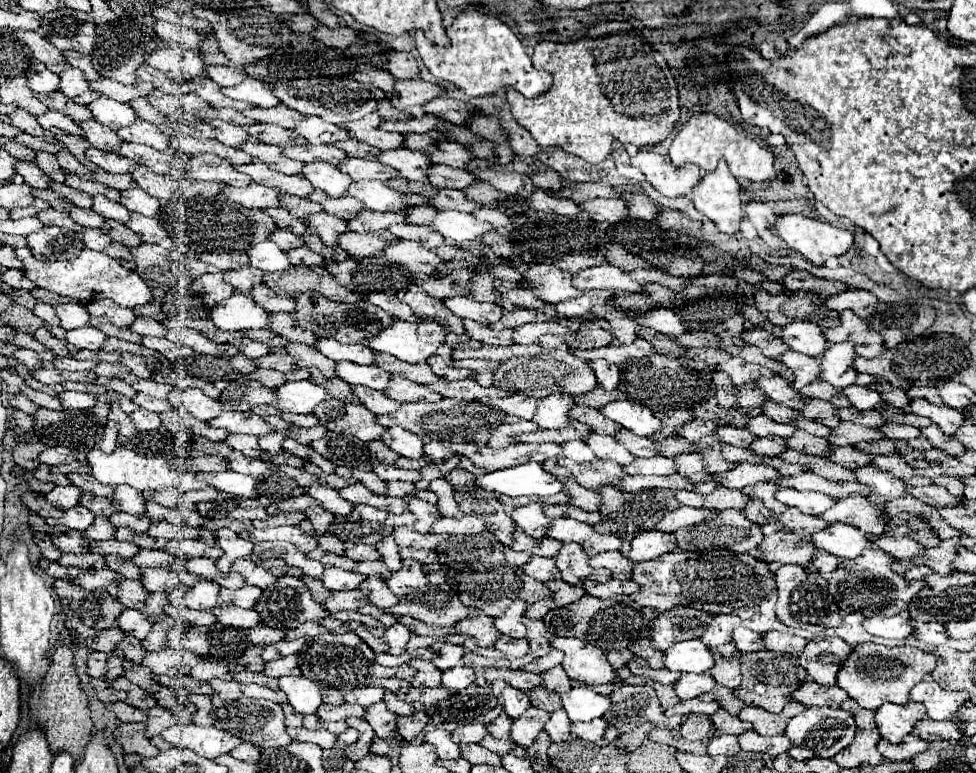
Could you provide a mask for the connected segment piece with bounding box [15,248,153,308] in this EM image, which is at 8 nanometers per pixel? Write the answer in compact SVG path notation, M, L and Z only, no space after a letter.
M17 248L15 254L23 262L21 272L31 282L35 282L35 286L45 288L53 294L73 298L73 300L79 300L85 304L91 300L109 298L115 304L119 304L121 308L135 308L135 306L141 306L141 304L147 304L153 300L151 286L147 286L139 278L137 272L123 268L119 260L107 256L105 252L95 252L95 250L85 248L85 250L81 250L81 254L77 258L63 260L63 262L39 262L31 256L31 252L27 248Z

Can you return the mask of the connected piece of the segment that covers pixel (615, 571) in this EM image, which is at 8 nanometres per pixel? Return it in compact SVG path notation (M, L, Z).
M601 552L589 560L589 566L609 570L611 578L615 578L615 580L629 580L633 562L623 558L623 554L619 554L619 552Z

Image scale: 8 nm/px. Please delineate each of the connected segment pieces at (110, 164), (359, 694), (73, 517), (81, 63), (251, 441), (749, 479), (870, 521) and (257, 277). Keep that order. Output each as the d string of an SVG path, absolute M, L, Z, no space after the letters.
M87 148L85 150L85 158L89 162L93 162L95 166L105 168L111 174L123 174L123 172L129 172L135 166L135 162L131 162L127 158L121 158L119 154L99 150L99 148Z
M365 686L365 688L353 688L349 692L343 694L343 700L345 702L351 702L351 704L361 704L361 706L369 706L369 704L375 704L375 702L381 702L383 700L383 688L377 688L377 686Z
M77 504L73 508L65 510L61 518L49 518L47 524L51 524L51 526L63 524L63 526L67 526L71 530L79 530L81 532L81 530L87 530L93 524L93 514L87 508L83 508L83 506Z
M67 50L67 52L63 52L63 56L65 56L65 60L67 60L71 66L79 68L79 70L85 74L85 80L87 80L87 82L97 80L97 74L95 74L95 70L93 70L93 66L91 66L91 58L89 58L87 54L79 54L79 52L75 52L75 50Z
M229 434L225 438L225 444L231 446L233 450L241 452L247 458L259 458L261 448L257 444L257 436L245 436L245 434Z
M737 464L735 468L731 470L725 470L725 472L717 472L717 474L711 474L711 478L715 482L719 482L721 486L725 488L743 488L743 486L749 486L749 484L755 484L755 482L769 482L769 480L775 480L779 478L781 474L771 468L771 466L765 466L765 464Z
M851 496L839 500L831 510L819 514L821 520L825 522L843 522L849 526L857 526L865 534L879 536L883 534L885 526L889 524L889 516L871 502L865 502L863 496Z
M241 266L241 268L233 268L233 270L227 270L223 274L223 280L227 284L231 284L233 288L245 292L247 296L251 296L251 288L261 284L261 276L263 272L255 270L253 266Z

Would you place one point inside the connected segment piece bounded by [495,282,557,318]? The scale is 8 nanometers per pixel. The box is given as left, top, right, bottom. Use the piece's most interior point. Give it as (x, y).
(514, 297)

